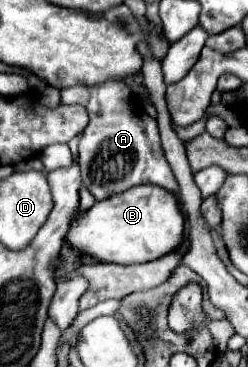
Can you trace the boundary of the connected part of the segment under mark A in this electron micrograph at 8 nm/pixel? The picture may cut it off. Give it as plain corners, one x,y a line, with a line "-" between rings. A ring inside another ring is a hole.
112,78
112,82
104,82
104,86
70,86
68,90
60,90
60,96
62,96
62,104
82,104
88,110
90,122
80,138
78,166
82,172
84,186
92,192
92,196
96,200
110,198
112,194
120,194
122,190
128,190
138,184
156,184
170,192
178,190
178,182
164,158
162,146
160,146
160,134
158,134
156,120
138,106
136,98
132,96
132,92
124,80
116,82
116,78

